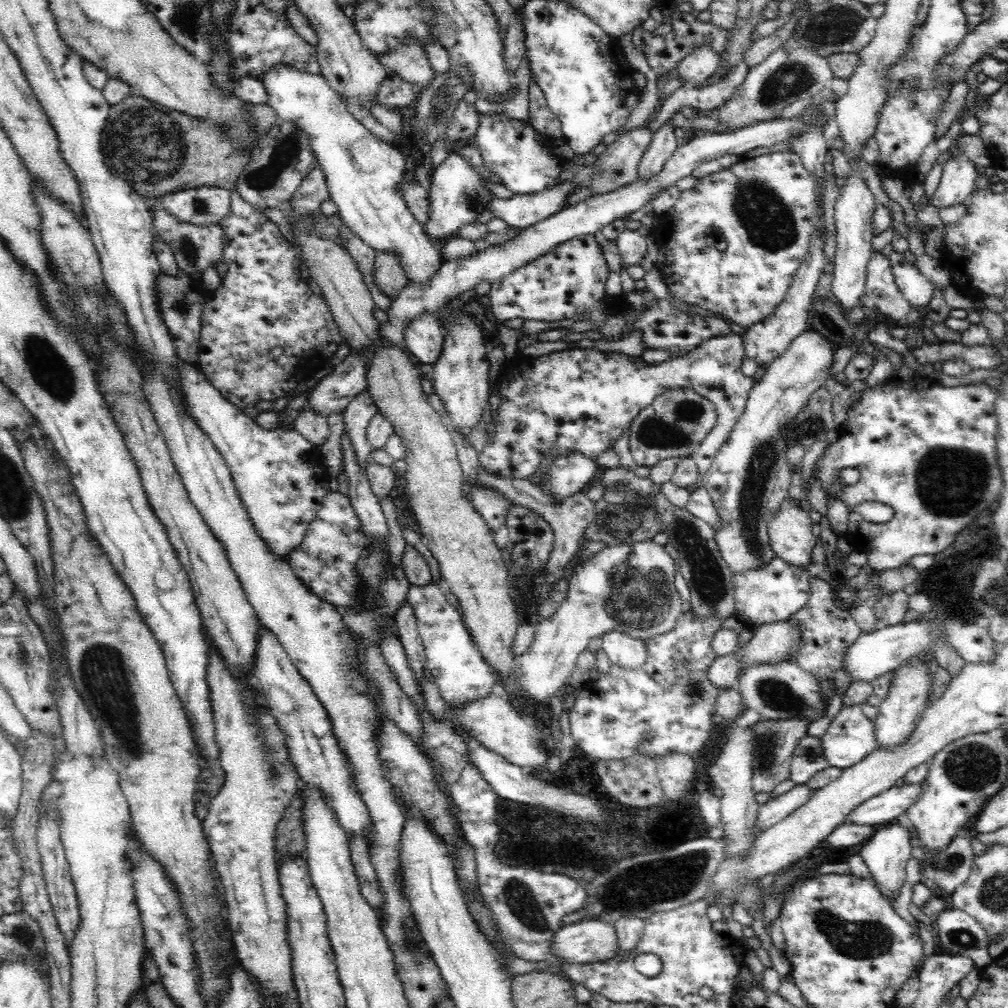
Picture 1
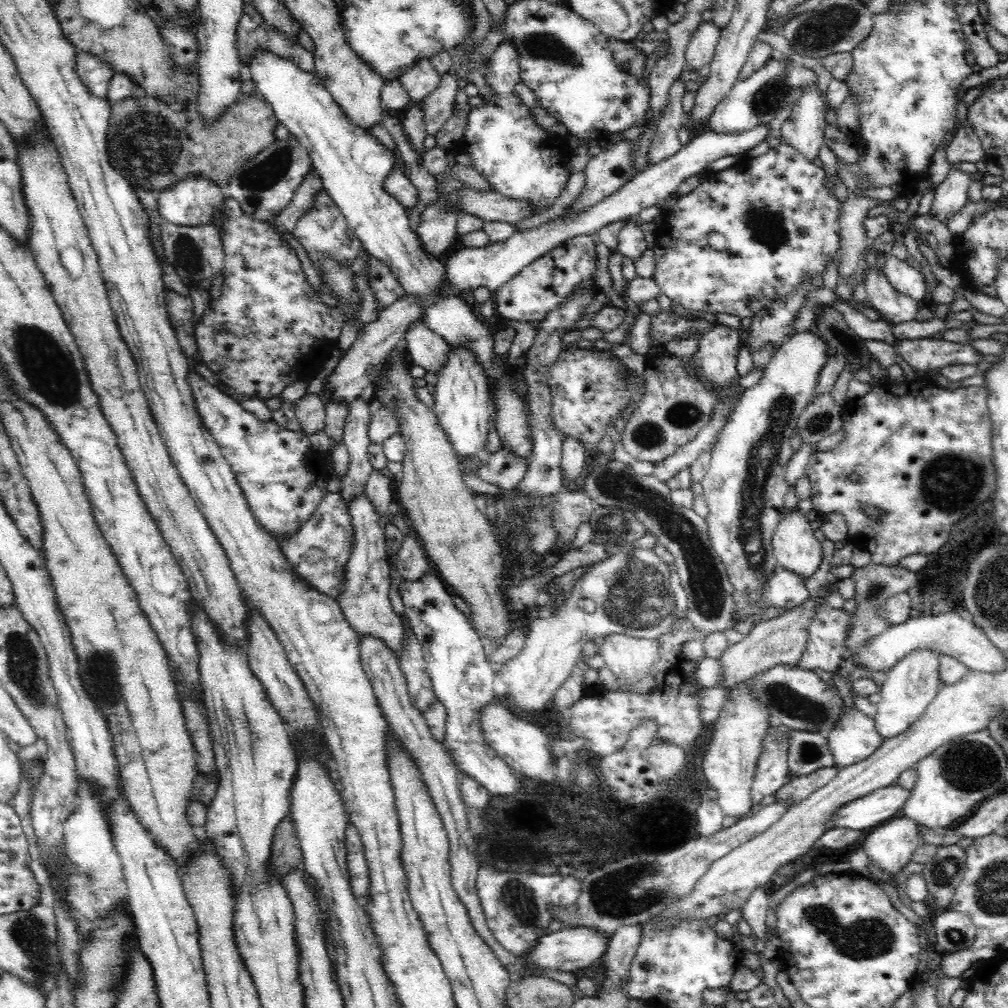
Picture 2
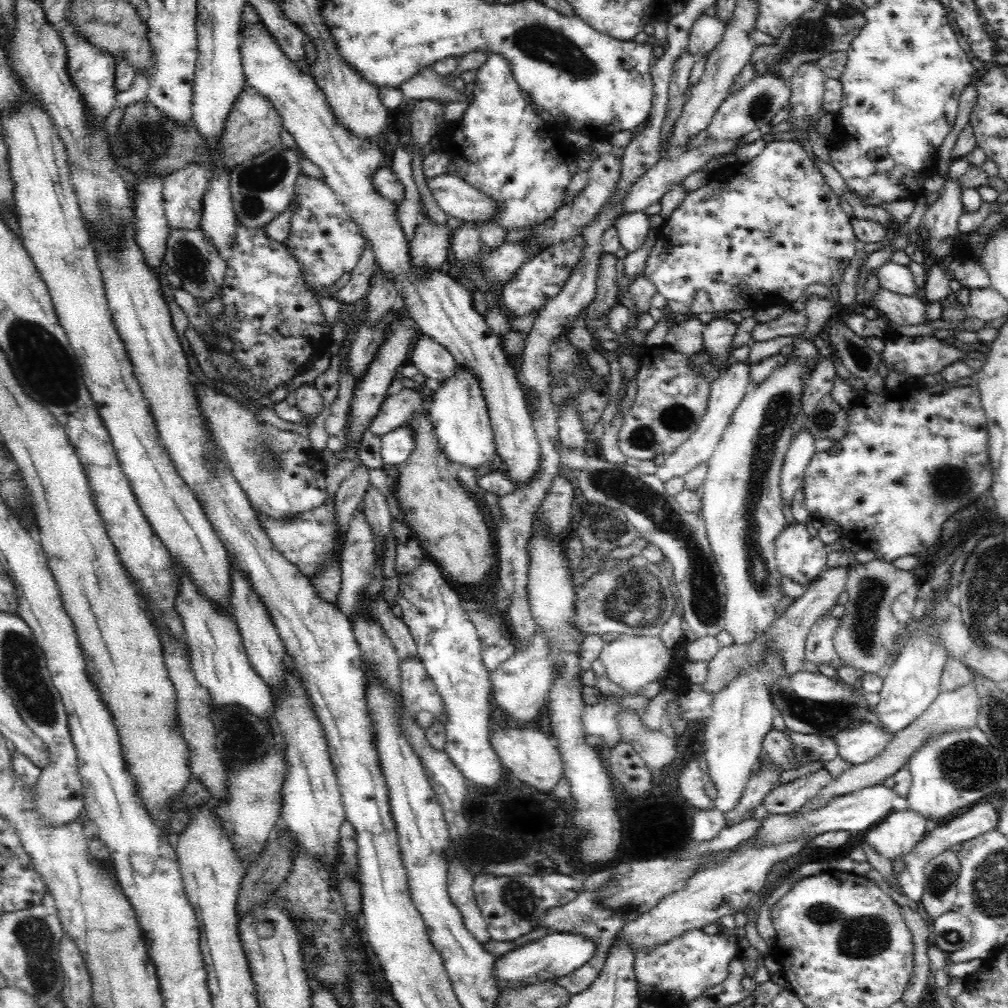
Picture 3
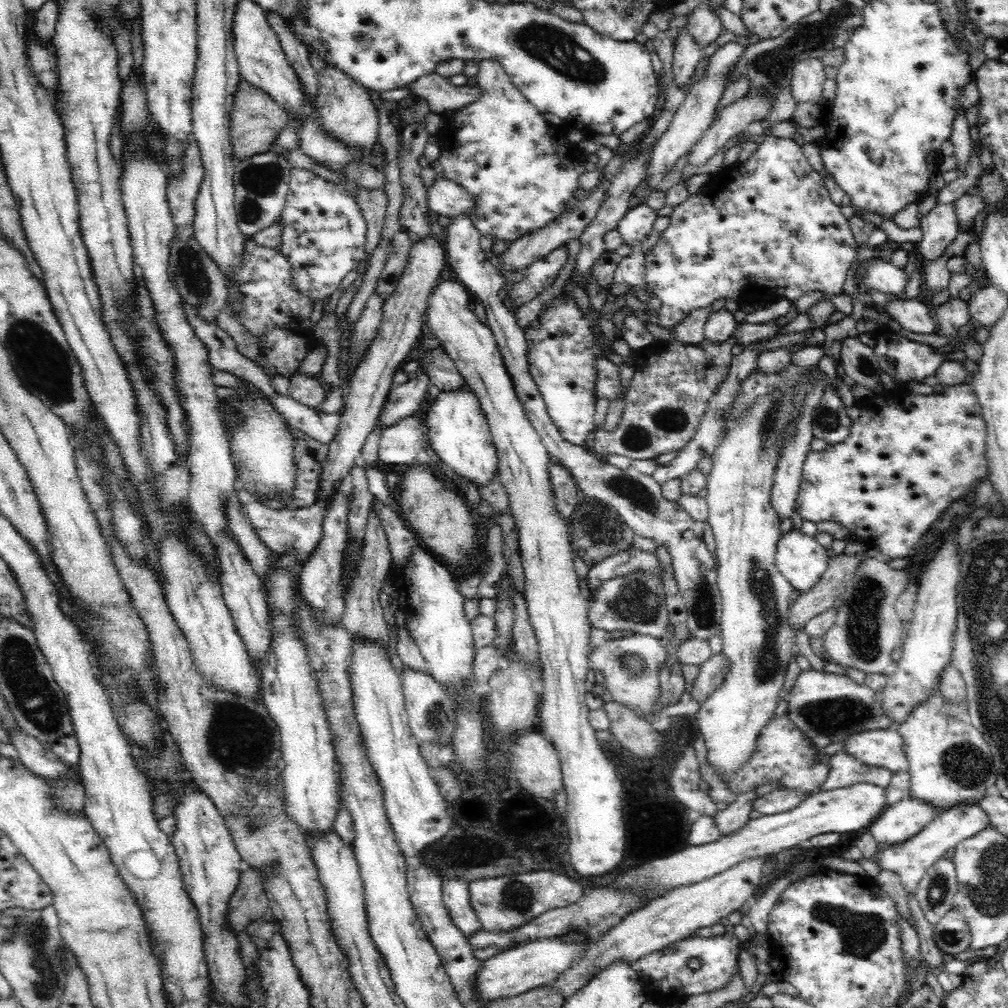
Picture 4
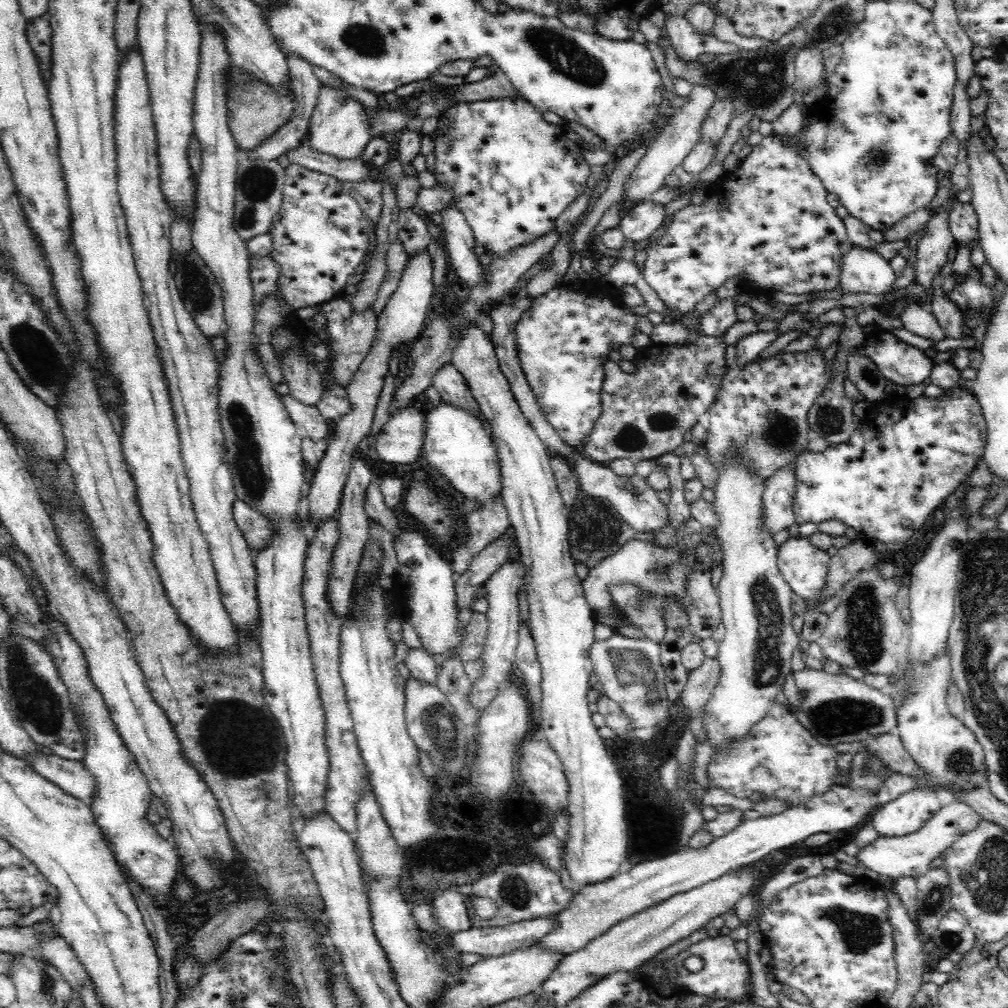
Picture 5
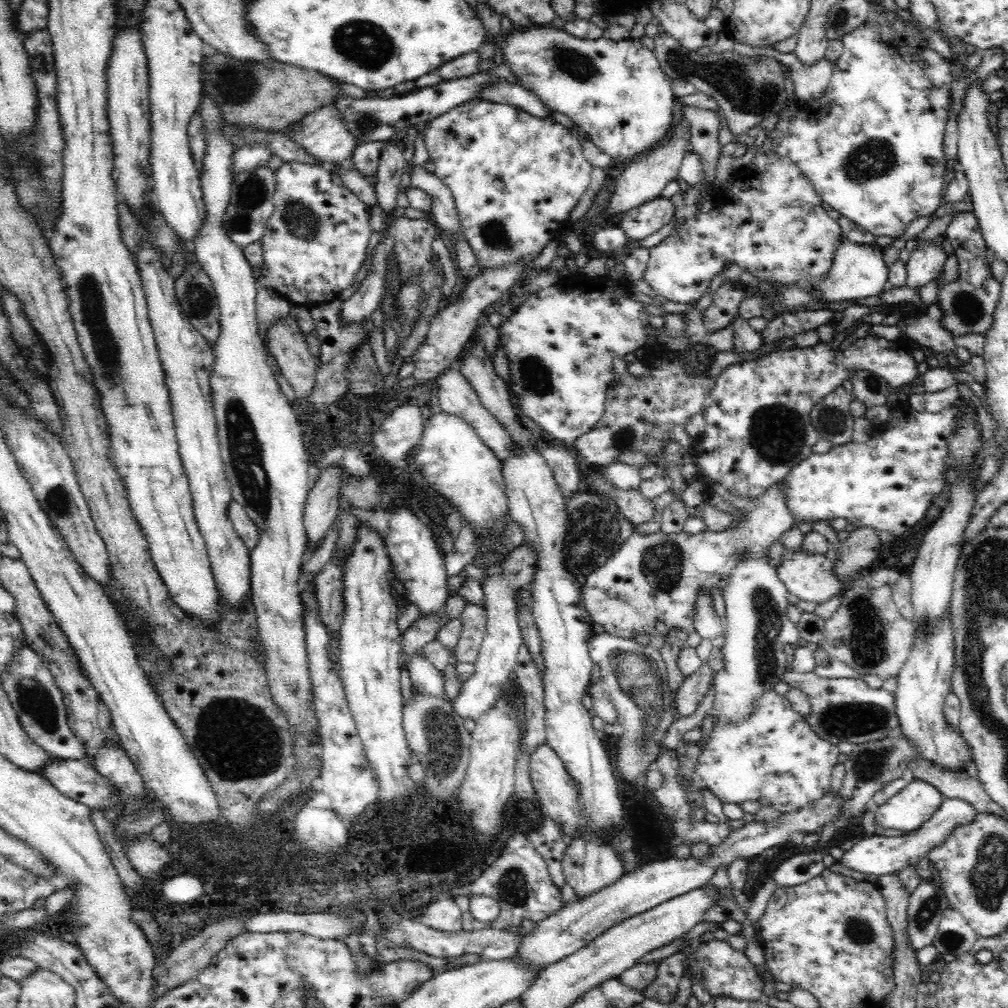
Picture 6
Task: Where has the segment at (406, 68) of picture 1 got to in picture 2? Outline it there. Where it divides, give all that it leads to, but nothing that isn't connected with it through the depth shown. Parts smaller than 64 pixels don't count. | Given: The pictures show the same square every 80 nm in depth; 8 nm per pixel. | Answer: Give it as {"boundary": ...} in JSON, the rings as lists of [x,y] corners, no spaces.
{"boundary":[[[423,60],[413,64],[399,81],[407,91],[409,99],[420,102],[436,92],[436,88],[440,88],[441,75],[431,61]]]}

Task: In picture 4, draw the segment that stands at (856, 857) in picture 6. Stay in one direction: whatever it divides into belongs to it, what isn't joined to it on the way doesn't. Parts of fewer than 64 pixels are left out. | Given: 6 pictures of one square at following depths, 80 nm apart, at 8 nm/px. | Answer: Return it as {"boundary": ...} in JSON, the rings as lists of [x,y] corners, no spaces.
{"boundary":[[[970,803],[957,804],[955,807],[940,810],[934,820],[928,822],[912,838],[900,842],[900,844],[878,844],[878,851],[875,854],[877,856],[873,863],[878,866],[880,871],[890,871],[898,874],[902,888],[907,892],[915,892],[920,878],[941,859],[942,854],[954,848],[958,842],[976,834],[980,828],[988,823],[988,815],[976,805]]]}

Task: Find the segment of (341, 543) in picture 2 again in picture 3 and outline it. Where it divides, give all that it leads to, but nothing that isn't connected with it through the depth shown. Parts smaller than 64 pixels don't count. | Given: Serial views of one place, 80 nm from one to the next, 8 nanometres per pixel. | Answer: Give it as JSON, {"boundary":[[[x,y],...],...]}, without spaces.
{"boundary":[[[327,498],[310,512],[294,514],[288,518],[272,518],[259,510],[254,510],[256,519],[260,521],[264,533],[272,541],[272,546],[280,552],[286,560],[302,572],[303,576],[312,577],[322,568],[322,562],[328,558],[330,552],[338,548],[338,529],[336,529],[336,519],[334,519],[334,498]]]}

